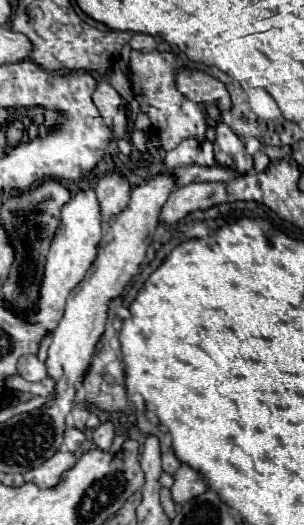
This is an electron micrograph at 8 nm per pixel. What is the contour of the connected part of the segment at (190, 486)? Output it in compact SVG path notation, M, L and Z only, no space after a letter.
M181 464L181 468L173 476L173 486L171 486L171 498L175 504L185 504L187 500L203 494L207 490L207 484L199 472L189 468L187 464Z

